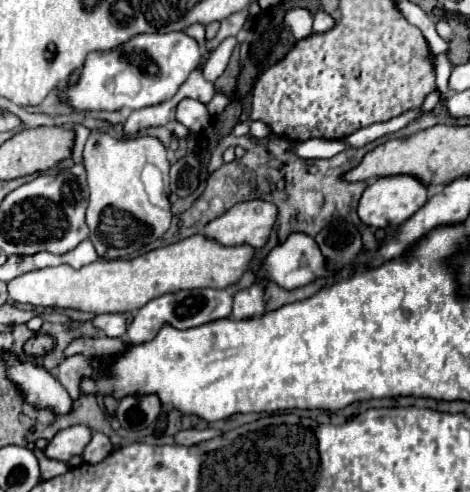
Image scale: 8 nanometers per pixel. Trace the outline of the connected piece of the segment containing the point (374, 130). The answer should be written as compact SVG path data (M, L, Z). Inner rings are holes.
M412 109L412 111L406 111L406 113L402 113L402 115L398 115L398 117L390 119L390 121L374 123L374 125L370 125L370 127L364 127L364 129L360 129L360 131L356 131L356 133L344 137L344 141L346 141L348 145L352 145L352 147L364 147L364 145L376 141L376 139L382 137L382 135L400 131L400 129L406 127L410 121L414 121L416 117L418 117L416 111Z

